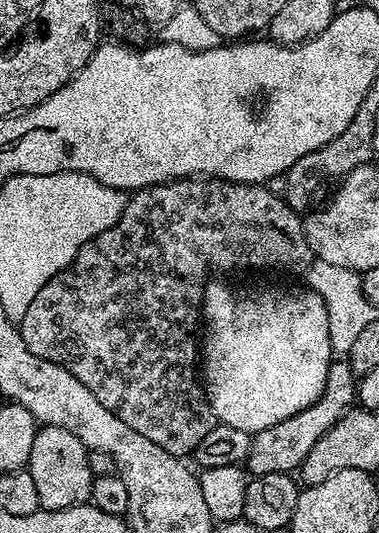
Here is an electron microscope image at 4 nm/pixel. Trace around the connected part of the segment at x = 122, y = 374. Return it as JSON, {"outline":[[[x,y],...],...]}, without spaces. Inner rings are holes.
{"outline":[[[179,178],[176,182],[165,182],[163,186],[147,186],[145,190],[137,190],[131,195],[122,212],[122,216],[106,232],[94,236],[74,256],[74,260],[58,276],[51,278],[34,296],[30,308],[26,308],[26,316],[18,323],[22,340],[26,340],[26,348],[34,352],[34,356],[42,356],[42,360],[50,360],[54,364],[64,366],[70,376],[78,376],[95,398],[105,408],[110,408],[118,420],[130,424],[134,432],[146,436],[146,440],[154,440],[158,448],[166,448],[166,452],[177,456],[188,456],[196,447],[206,440],[206,436],[215,430],[218,423],[214,412],[208,403],[208,395],[204,392],[201,375],[198,373],[198,330],[202,322],[202,307],[204,305],[204,287],[210,281],[208,269],[213,266],[216,270],[232,270],[235,266],[252,266],[256,270],[285,270],[288,274],[303,275],[313,262],[312,247],[308,244],[308,237],[304,231],[304,218],[288,207],[279,193],[276,194],[267,185],[251,186],[241,182],[226,182],[223,178]]]}

